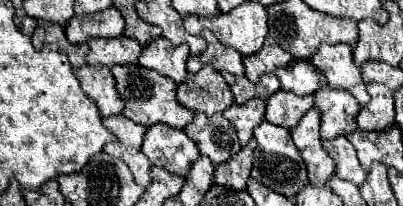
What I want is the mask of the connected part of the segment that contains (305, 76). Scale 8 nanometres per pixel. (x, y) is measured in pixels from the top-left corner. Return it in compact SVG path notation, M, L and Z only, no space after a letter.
M293 61L287 67L275 69L275 75L281 81L281 89L297 95L311 95L325 85L323 73L319 73L311 61Z

